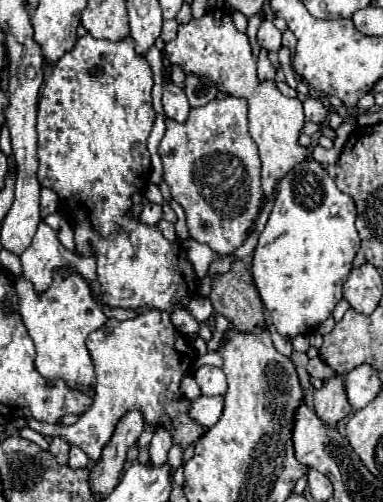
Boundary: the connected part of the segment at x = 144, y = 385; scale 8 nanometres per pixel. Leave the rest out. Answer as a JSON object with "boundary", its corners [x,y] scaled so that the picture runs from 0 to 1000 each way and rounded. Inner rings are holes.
{"boundary":[[[373,620],[363,631],[337,639],[279,635],[264,655],[243,659],[227,671],[227,695],[248,723],[253,747],[243,807],[206,831],[196,847],[164,851],[107,843],[97,835],[65,835],[70,851],[97,863],[112,863],[117,871],[170,871],[185,886],[211,890],[243,922],[264,914],[269,890],[285,882],[311,835],[342,815],[384,823],[384,803],[394,803],[394,843],[436,851],[446,859],[452,878],[462,878],[473,890],[514,882],[514,875],[535,863],[525,847],[488,831],[493,795],[478,791],[478,783],[467,779],[473,751],[478,743],[504,739],[504,719],[514,703],[504,687],[493,687],[478,667],[452,651],[436,620]]]}

